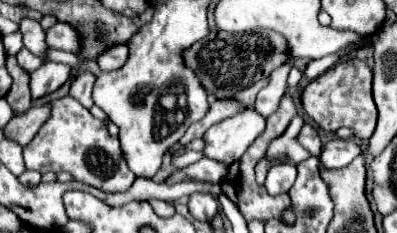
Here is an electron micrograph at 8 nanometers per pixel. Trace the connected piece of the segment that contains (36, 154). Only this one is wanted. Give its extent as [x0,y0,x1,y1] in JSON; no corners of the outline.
[23,96,135,192]

